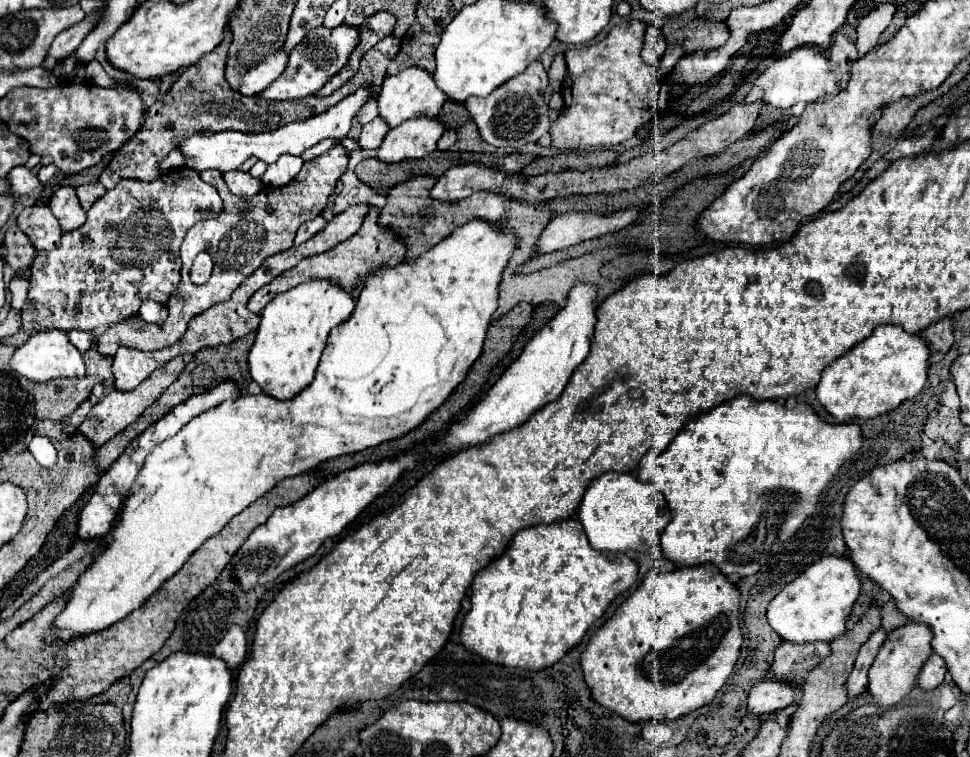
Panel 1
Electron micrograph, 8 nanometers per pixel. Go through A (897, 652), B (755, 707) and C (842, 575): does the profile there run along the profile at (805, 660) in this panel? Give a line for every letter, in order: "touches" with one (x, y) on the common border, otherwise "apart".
A: apart
B: touches (784, 681)
C: touches (806, 643)

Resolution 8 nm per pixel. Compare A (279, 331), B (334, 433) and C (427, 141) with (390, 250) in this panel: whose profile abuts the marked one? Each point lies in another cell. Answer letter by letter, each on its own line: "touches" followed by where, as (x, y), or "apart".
A: touches (307, 281)
B: touches (372, 273)
C: apart

